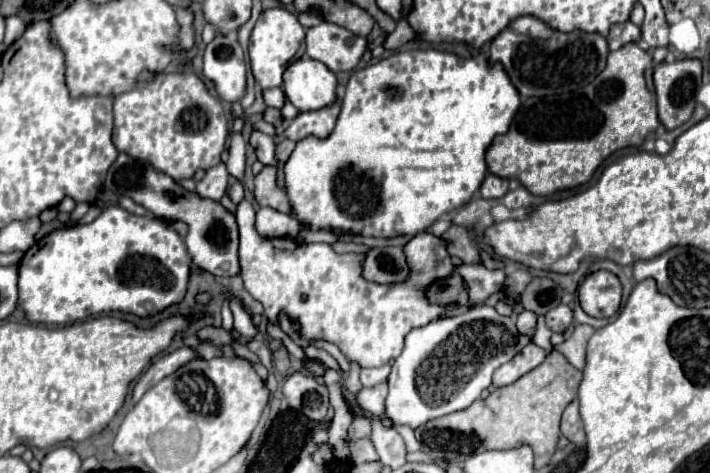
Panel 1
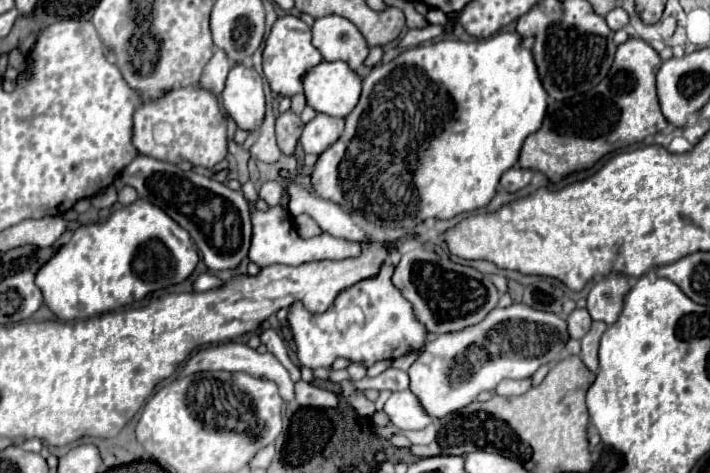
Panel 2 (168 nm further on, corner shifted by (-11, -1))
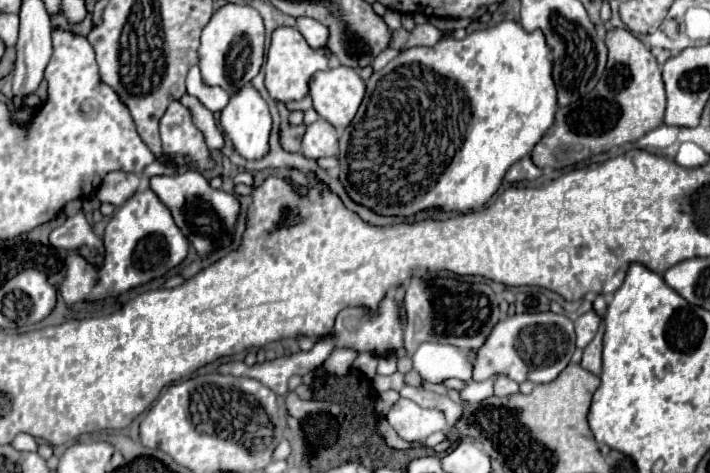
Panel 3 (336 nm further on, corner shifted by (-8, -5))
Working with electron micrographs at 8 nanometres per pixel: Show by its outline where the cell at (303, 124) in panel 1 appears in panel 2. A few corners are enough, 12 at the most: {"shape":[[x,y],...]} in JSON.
{"shape":[[317,113],[301,135],[305,153],[323,153],[343,133],[343,119]]}

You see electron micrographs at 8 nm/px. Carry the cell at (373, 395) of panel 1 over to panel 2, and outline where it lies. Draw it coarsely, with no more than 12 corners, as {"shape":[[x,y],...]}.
{"shape":[[411,391],[393,393],[383,409],[401,431],[417,431],[437,419]]}

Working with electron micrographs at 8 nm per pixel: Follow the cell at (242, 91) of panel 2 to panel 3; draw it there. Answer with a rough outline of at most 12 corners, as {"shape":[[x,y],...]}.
{"shape":[[248,83],[230,95],[220,125],[244,159],[268,153],[266,101]]}

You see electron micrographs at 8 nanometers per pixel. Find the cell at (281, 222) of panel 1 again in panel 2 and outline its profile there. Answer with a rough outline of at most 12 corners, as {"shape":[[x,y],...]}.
{"shape":[[265,181],[259,197],[273,207],[281,201],[283,187],[277,181]]}

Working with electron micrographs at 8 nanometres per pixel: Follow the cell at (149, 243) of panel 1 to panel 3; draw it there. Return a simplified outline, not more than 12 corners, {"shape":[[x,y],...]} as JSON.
{"shape":[[136,191],[48,283],[68,307],[120,297],[188,255],[168,207]]}

